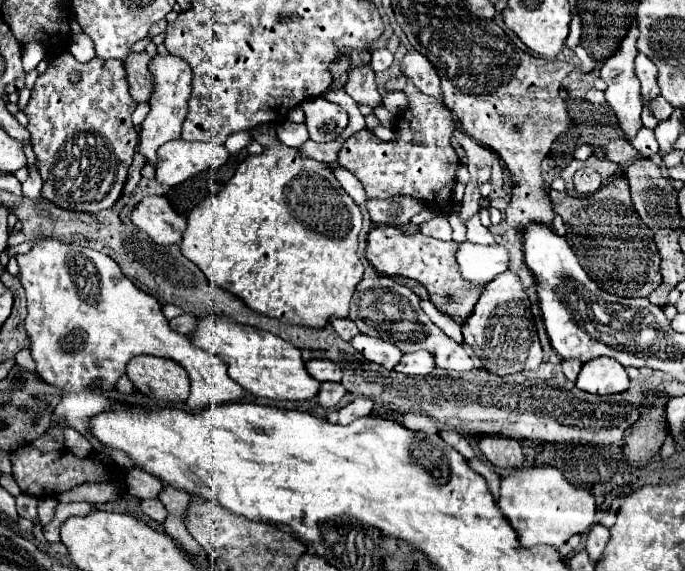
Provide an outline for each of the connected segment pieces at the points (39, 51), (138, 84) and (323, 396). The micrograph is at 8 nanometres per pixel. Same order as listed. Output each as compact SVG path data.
M29 42L23 46L23 52L21 52L21 60L23 60L23 68L25 72L29 70L35 70L37 64L45 58L45 46L39 44L39 42Z
M131 52L125 62L123 68L127 72L127 84L129 84L129 92L133 96L135 102L147 102L151 98L151 78L147 76L147 64L149 64L151 56L147 52Z
M323 382L321 392L317 394L317 404L323 408L335 408L345 396L345 388L339 382Z

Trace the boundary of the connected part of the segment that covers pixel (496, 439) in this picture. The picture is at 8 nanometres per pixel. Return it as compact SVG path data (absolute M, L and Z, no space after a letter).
M483 434L479 448L483 456L499 468L519 468L525 460L521 444L503 434Z

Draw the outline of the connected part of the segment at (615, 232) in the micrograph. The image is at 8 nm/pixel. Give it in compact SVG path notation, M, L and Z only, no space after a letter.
M625 176L611 178L599 188L597 194L591 194L589 198L573 198L557 190L551 190L549 196L555 212L565 220L567 244L589 278L601 290L623 298L639 298L649 296L661 284L661 256L653 244L653 236L649 236L649 228L641 224L637 212L633 210Z

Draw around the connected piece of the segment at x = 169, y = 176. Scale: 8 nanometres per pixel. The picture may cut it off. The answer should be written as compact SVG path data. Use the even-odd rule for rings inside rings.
M171 140L157 150L155 178L161 184L175 186L203 170L223 166L227 158L229 152L225 150L225 146L213 142Z

